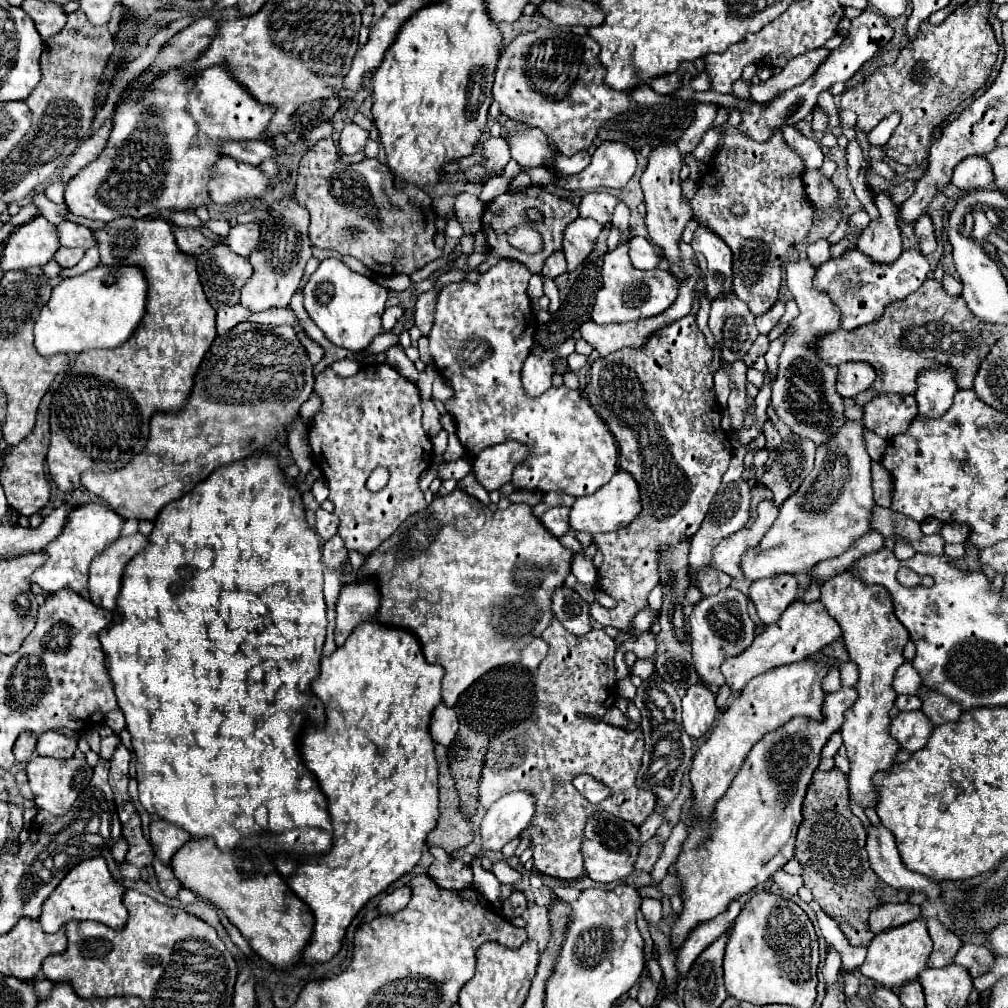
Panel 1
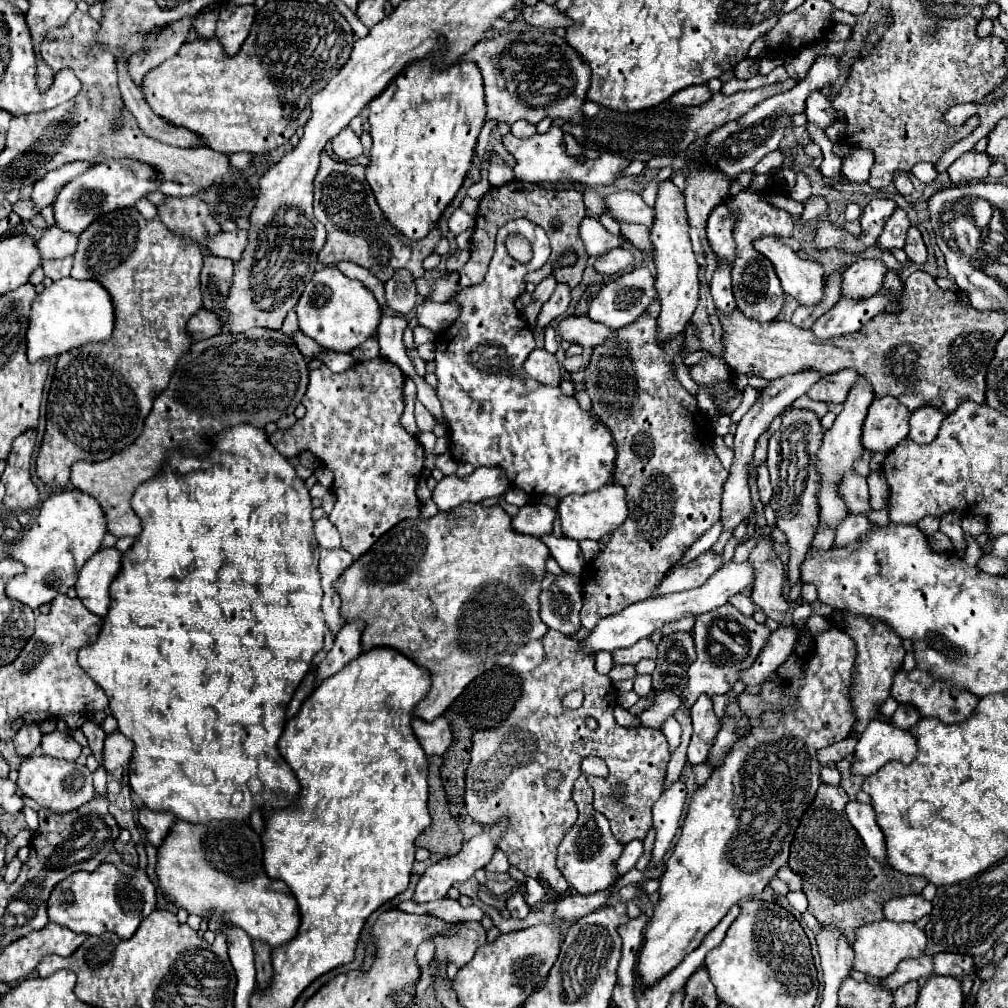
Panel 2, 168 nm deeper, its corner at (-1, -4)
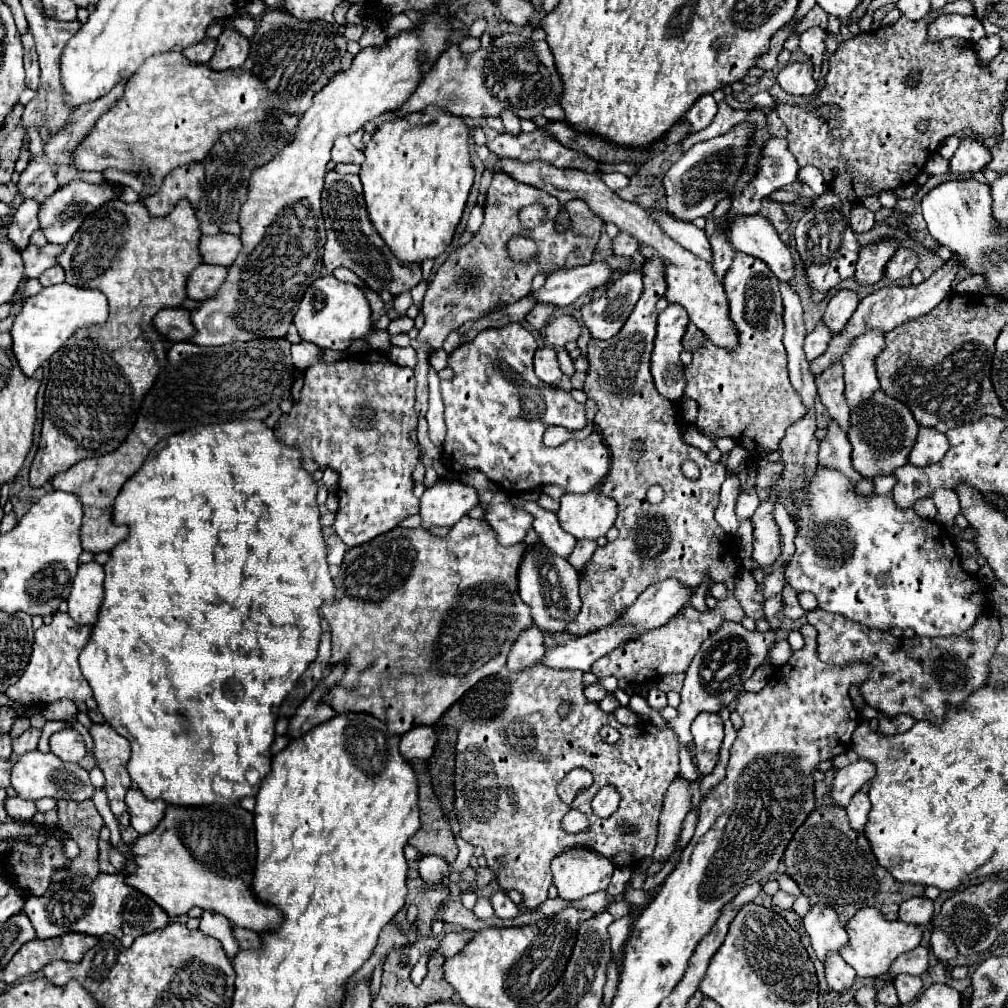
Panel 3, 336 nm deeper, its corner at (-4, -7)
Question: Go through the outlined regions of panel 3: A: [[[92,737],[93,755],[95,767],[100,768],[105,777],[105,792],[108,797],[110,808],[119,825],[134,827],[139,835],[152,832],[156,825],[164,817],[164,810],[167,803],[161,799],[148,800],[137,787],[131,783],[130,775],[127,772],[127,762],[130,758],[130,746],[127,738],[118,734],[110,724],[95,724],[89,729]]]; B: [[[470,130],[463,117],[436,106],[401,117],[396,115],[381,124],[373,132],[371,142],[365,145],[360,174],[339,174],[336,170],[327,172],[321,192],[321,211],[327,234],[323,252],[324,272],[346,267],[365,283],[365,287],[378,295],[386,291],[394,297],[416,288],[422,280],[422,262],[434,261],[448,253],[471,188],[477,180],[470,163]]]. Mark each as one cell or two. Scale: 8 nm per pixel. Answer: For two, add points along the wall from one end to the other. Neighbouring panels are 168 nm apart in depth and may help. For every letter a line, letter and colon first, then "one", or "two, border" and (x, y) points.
A: two, border (133, 785), (125, 793), (123, 799), (130, 824)
B: two, border (358, 175), (367, 218), (375, 231), (391, 253), (402, 264), (420, 264)

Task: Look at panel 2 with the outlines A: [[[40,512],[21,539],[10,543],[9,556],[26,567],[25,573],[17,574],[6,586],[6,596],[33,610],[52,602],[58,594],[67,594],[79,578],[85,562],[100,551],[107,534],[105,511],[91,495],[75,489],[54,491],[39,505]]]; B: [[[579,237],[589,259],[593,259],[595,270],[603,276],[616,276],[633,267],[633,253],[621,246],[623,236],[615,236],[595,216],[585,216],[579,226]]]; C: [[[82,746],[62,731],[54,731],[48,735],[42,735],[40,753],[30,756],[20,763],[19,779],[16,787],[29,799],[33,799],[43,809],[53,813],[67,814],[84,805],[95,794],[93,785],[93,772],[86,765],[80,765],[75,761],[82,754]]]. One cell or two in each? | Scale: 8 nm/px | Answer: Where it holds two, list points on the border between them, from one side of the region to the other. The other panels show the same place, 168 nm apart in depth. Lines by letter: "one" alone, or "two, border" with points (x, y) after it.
A: one
B: two, border (620, 246), (611, 248), (593, 259)
C: two, border (40, 753), (57, 758), (74, 762)

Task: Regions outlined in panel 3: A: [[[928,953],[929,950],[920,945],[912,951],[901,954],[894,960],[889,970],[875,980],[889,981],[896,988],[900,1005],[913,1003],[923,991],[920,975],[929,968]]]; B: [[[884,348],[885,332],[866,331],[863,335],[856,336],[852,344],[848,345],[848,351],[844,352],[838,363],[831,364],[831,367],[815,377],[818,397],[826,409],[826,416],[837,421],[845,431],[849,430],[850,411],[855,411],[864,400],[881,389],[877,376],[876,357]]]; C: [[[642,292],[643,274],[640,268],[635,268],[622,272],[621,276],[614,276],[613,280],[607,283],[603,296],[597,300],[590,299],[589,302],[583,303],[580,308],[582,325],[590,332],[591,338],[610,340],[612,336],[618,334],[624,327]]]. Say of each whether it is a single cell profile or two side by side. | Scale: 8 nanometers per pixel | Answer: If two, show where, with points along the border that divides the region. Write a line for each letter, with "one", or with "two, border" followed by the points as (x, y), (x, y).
A: two, border (919, 976), (901, 972), (891, 982)
B: two, border (839, 361), (843, 369), (844, 400), (851, 410)
C: one

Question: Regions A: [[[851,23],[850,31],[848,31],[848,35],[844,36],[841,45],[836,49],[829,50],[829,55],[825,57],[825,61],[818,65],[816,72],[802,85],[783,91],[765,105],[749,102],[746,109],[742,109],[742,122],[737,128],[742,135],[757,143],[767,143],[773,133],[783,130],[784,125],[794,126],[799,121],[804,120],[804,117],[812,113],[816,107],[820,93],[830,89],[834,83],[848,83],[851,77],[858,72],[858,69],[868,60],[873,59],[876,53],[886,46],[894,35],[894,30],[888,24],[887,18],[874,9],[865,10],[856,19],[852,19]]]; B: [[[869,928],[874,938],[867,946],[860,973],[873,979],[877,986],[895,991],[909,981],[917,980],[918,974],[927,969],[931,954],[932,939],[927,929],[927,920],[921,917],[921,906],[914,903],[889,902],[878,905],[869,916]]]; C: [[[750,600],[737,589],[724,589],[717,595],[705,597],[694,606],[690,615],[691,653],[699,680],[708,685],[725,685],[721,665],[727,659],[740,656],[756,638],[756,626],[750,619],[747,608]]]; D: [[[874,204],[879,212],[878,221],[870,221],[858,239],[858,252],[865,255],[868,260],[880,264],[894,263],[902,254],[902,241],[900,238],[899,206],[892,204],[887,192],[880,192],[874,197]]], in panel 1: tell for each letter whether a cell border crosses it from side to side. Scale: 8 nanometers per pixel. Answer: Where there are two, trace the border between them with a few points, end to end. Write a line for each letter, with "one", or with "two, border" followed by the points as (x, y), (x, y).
A: one
B: two, border (920, 917), (897, 926), (885, 928), (874, 934)
C: one
D: one

